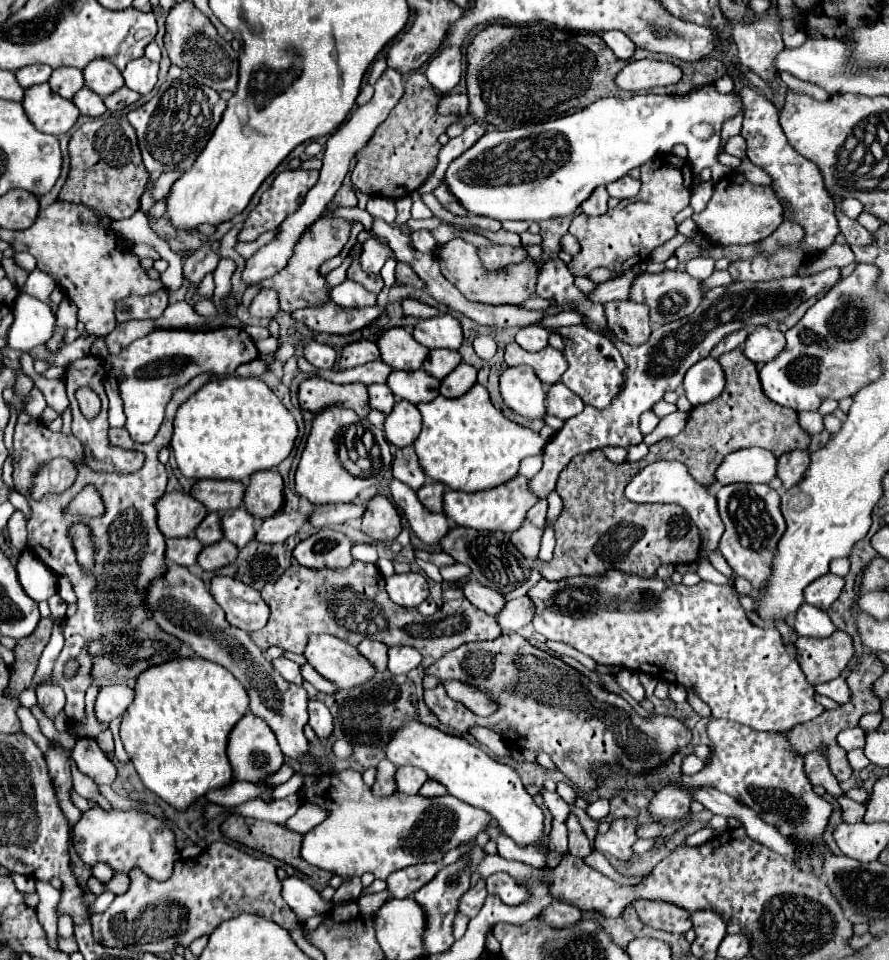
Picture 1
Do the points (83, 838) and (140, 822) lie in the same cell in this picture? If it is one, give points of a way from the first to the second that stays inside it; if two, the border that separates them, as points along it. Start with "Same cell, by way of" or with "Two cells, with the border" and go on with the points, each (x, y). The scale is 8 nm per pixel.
Same cell, by way of (112, 829)

